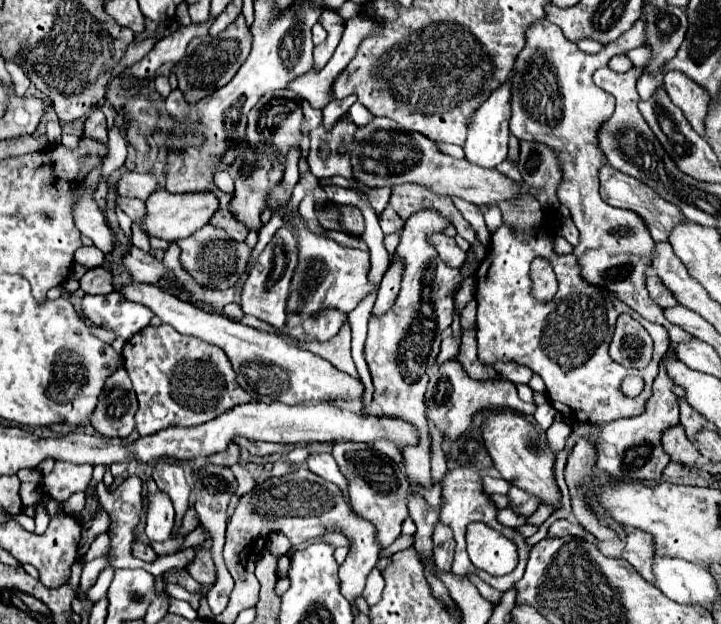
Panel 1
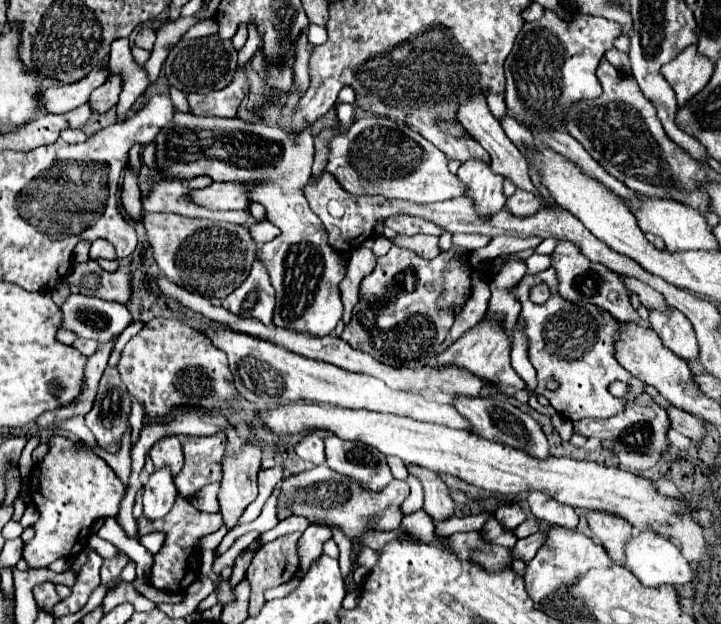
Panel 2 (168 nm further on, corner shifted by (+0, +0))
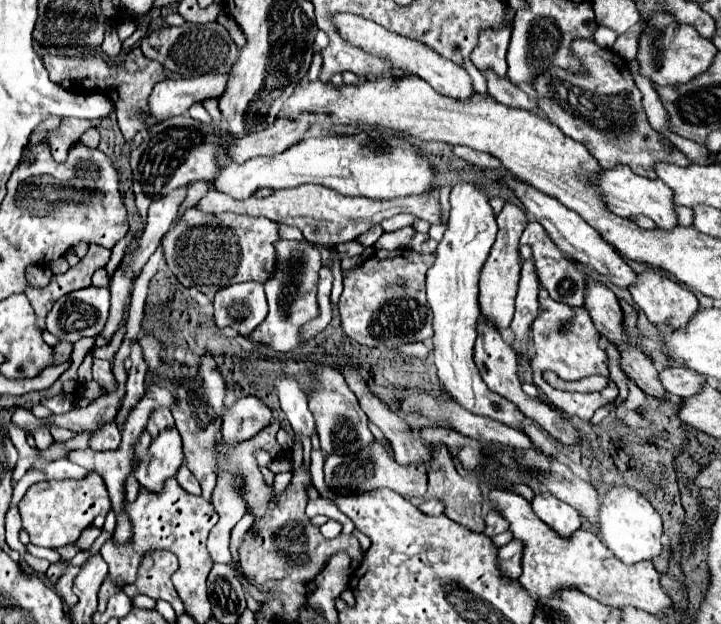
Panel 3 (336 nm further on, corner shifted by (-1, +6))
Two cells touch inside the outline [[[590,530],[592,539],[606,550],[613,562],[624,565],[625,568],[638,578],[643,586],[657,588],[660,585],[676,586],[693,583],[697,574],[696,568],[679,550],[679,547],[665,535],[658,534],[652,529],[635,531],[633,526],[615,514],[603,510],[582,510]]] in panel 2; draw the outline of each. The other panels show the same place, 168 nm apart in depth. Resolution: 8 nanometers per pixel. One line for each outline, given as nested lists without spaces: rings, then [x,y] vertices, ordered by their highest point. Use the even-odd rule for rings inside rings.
[[[582,510],[590,530],[592,539],[606,550],[613,562],[623,565],[623,545],[631,535],[633,526],[615,514],[603,510]]]
[[[652,529],[632,531],[623,545],[623,565],[643,586],[652,588],[660,585],[692,584],[697,574],[696,568],[684,558],[677,545],[669,537],[658,534]]]

